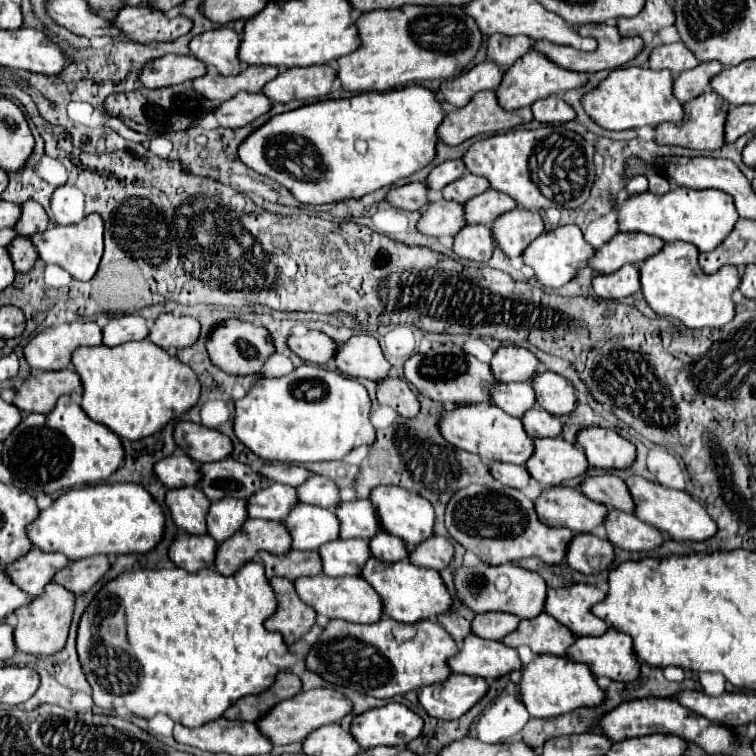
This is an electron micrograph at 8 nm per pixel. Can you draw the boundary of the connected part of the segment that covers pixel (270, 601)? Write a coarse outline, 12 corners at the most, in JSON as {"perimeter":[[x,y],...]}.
{"perimeter":[[259,561],[139,569],[95,595],[95,705],[181,725],[285,655]]}

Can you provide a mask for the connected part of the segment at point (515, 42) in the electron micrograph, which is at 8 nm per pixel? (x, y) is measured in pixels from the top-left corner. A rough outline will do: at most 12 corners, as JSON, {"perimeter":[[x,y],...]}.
{"perimeter":[[489,37],[487,59],[509,69],[527,51],[529,37]]}

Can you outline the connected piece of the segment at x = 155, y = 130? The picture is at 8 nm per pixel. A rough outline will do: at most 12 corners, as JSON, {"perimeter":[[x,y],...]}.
{"perimeter":[[191,83],[109,95],[105,109],[145,135],[185,131],[215,103]]}

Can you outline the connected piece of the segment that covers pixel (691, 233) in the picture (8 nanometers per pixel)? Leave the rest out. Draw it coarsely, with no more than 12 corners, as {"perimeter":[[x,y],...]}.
{"perimeter":[[679,187],[625,197],[619,229],[713,251],[733,197]]}

